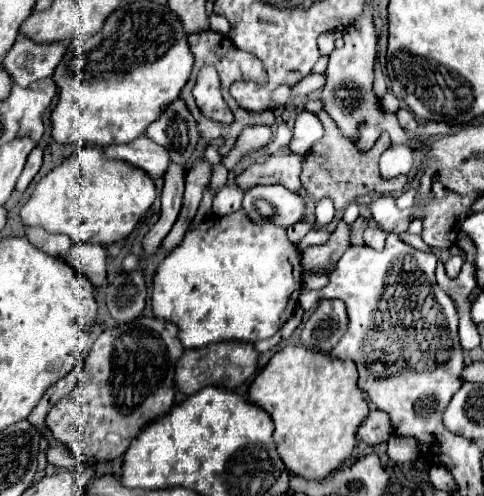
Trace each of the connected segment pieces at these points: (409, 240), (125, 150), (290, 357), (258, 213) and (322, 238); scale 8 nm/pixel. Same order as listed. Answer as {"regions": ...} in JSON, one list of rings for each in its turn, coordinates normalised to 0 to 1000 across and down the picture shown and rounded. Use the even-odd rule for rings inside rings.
{"regions":[[[[839,466],[835,472],[826,472],[824,478],[835,488],[839,488],[847,496],[851,496],[864,504],[884,508],[884,510],[890,510],[890,506],[893,506],[886,496],[880,496],[880,490],[872,484],[872,478],[866,474],[847,472],[843,466]]],[[[289,274],[264,290],[227,290],[215,298],[219,315],[231,315],[240,323],[256,323],[298,347],[306,347],[314,359],[339,355],[351,323],[347,306],[331,298],[322,286],[306,282],[306,274]]],[[[603,694],[570,710],[525,762],[512,806],[562,839],[579,923],[603,956],[632,968],[669,968],[715,931],[731,907],[736,871],[764,831],[727,726],[702,726]]],[[[525,375],[504,391],[500,419],[525,444],[562,448],[570,456],[595,460],[624,444],[628,403],[616,387],[591,383],[587,375]]],[[[653,460],[653,464],[645,464],[645,468],[640,468],[640,472],[636,472],[620,492],[616,492],[616,500],[620,500],[620,504],[628,504],[632,496],[671,492],[682,474],[684,472],[669,464],[669,460]]]]}

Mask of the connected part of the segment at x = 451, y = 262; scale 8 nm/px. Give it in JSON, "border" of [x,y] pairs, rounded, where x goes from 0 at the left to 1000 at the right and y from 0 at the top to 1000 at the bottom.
{"border":[[[938,512],[938,516],[930,516],[926,528],[921,528],[921,548],[926,548],[926,556],[930,556],[930,560],[942,560],[946,548],[950,548],[950,540],[955,540],[955,532],[959,532],[955,512]]]}

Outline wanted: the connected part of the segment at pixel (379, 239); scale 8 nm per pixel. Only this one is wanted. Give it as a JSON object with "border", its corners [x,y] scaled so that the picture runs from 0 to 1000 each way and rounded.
{"border":[[[760,458],[750,474],[754,492],[781,506],[791,504],[798,480],[800,470],[777,458]]]}

